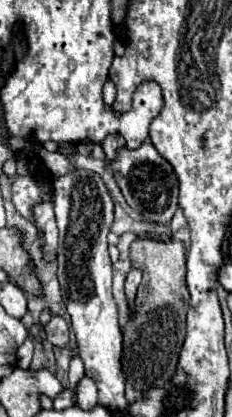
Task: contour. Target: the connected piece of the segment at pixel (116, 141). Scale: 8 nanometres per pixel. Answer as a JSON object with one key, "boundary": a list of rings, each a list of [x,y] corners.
{"boundary":[[[108,136],[106,140],[104,140],[104,144],[102,144],[102,148],[104,148],[104,152],[106,152],[106,160],[108,162],[114,162],[116,158],[118,158],[118,150],[120,148],[124,148],[126,144],[124,144],[124,138],[122,136]]]}

